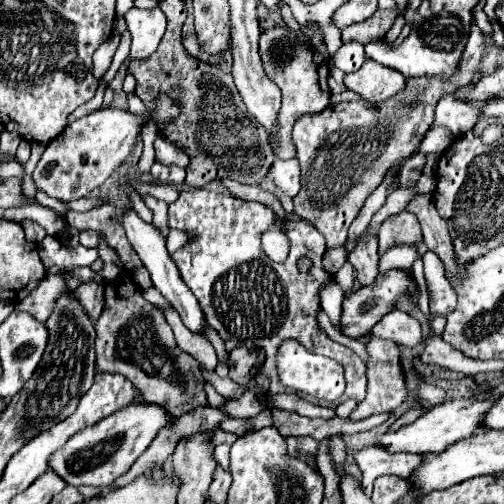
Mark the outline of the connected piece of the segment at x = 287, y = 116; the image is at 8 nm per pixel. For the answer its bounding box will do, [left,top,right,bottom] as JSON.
[260,25,330,159]

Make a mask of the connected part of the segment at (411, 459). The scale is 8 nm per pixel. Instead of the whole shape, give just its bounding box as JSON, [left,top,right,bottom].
[354,447,422,495]

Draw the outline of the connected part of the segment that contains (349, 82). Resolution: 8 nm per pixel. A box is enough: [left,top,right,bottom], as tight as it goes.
[344,61,406,103]

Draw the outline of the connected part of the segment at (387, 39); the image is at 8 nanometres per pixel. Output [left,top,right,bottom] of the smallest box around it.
[384,13,405,44]

